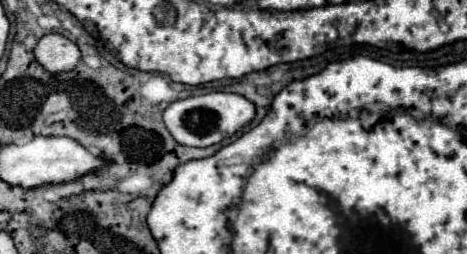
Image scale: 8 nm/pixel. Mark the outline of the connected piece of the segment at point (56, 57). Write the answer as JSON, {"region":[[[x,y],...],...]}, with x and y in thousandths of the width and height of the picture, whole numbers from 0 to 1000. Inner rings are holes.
{"region":[[[124,130],[94,138],[81,161],[73,217],[77,217],[77,240],[90,264],[99,264],[99,280],[107,287],[154,280],[171,240],[171,193],[146,146]]]}

